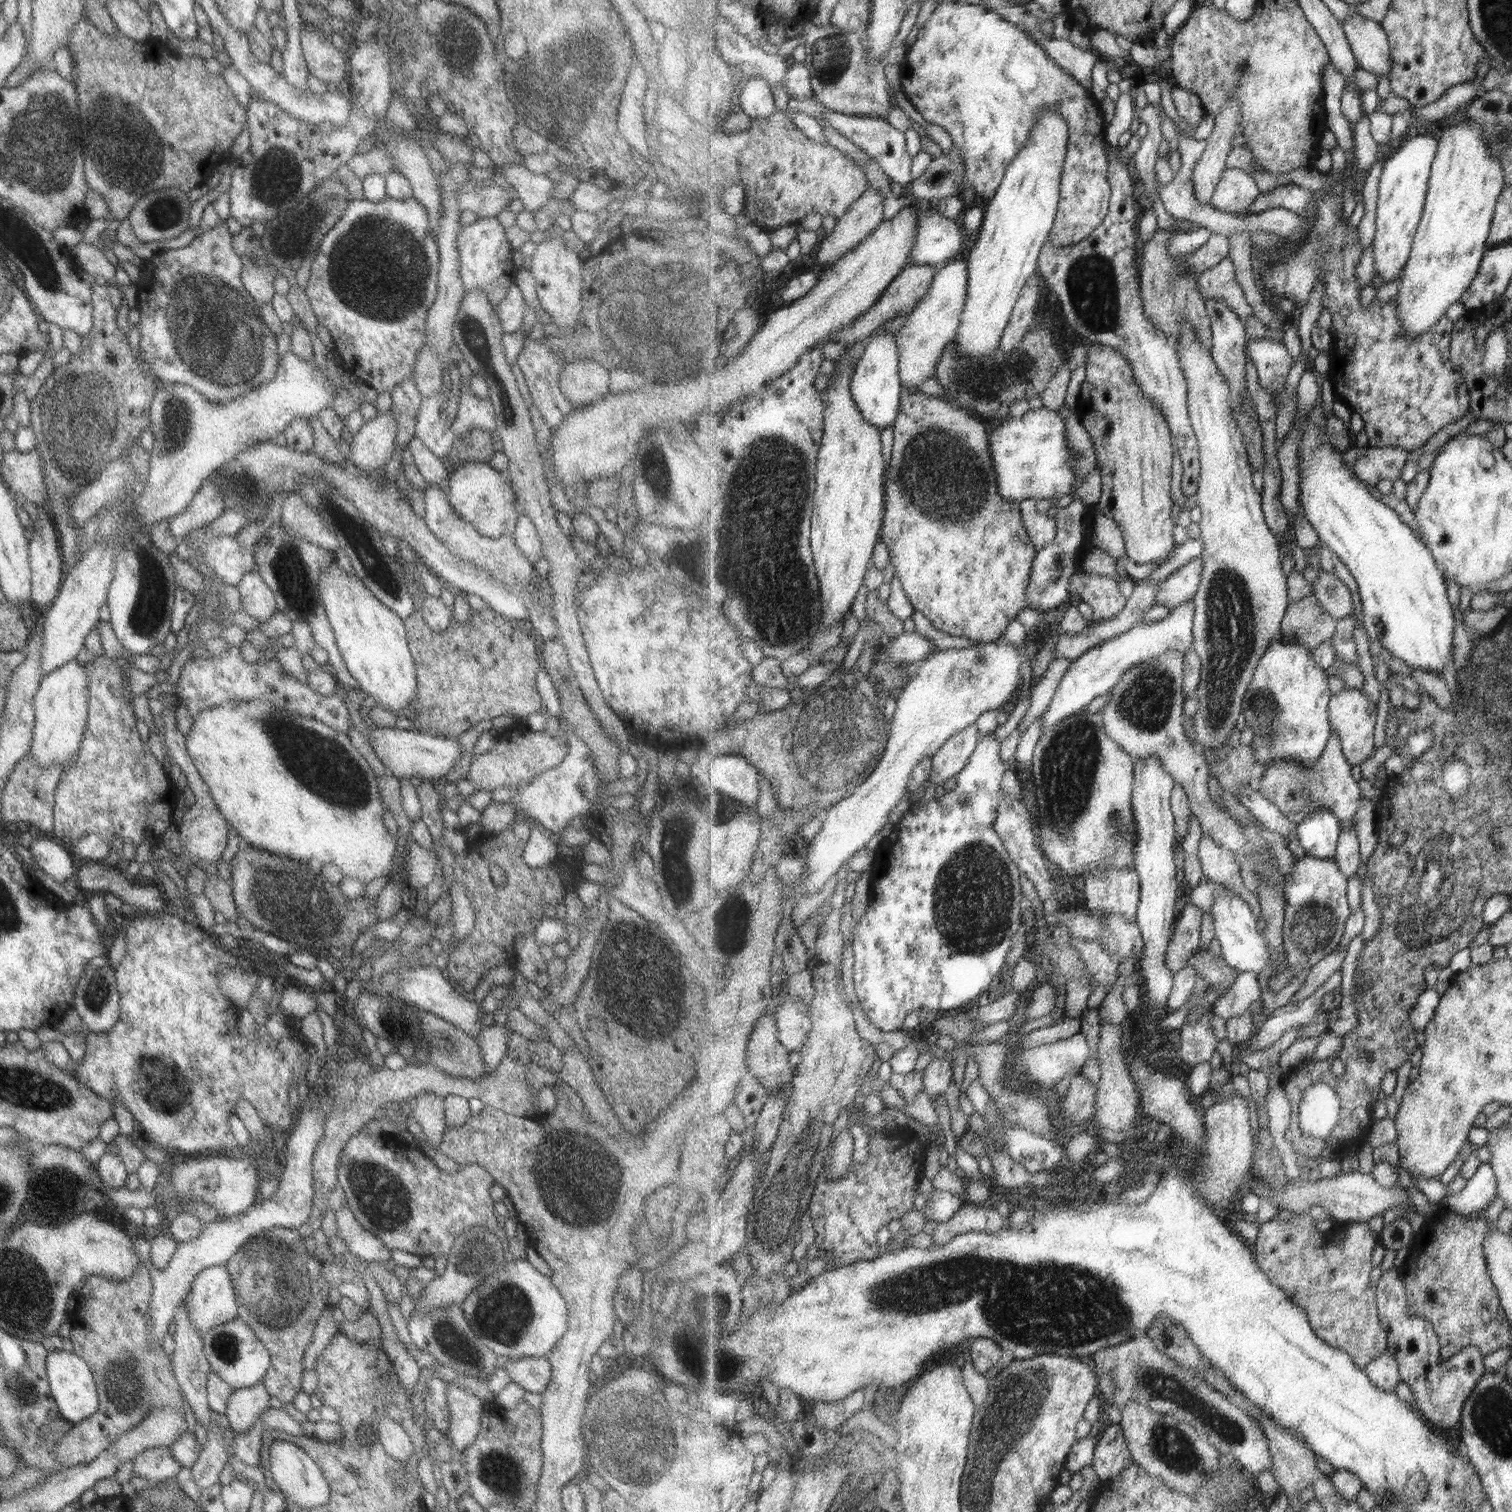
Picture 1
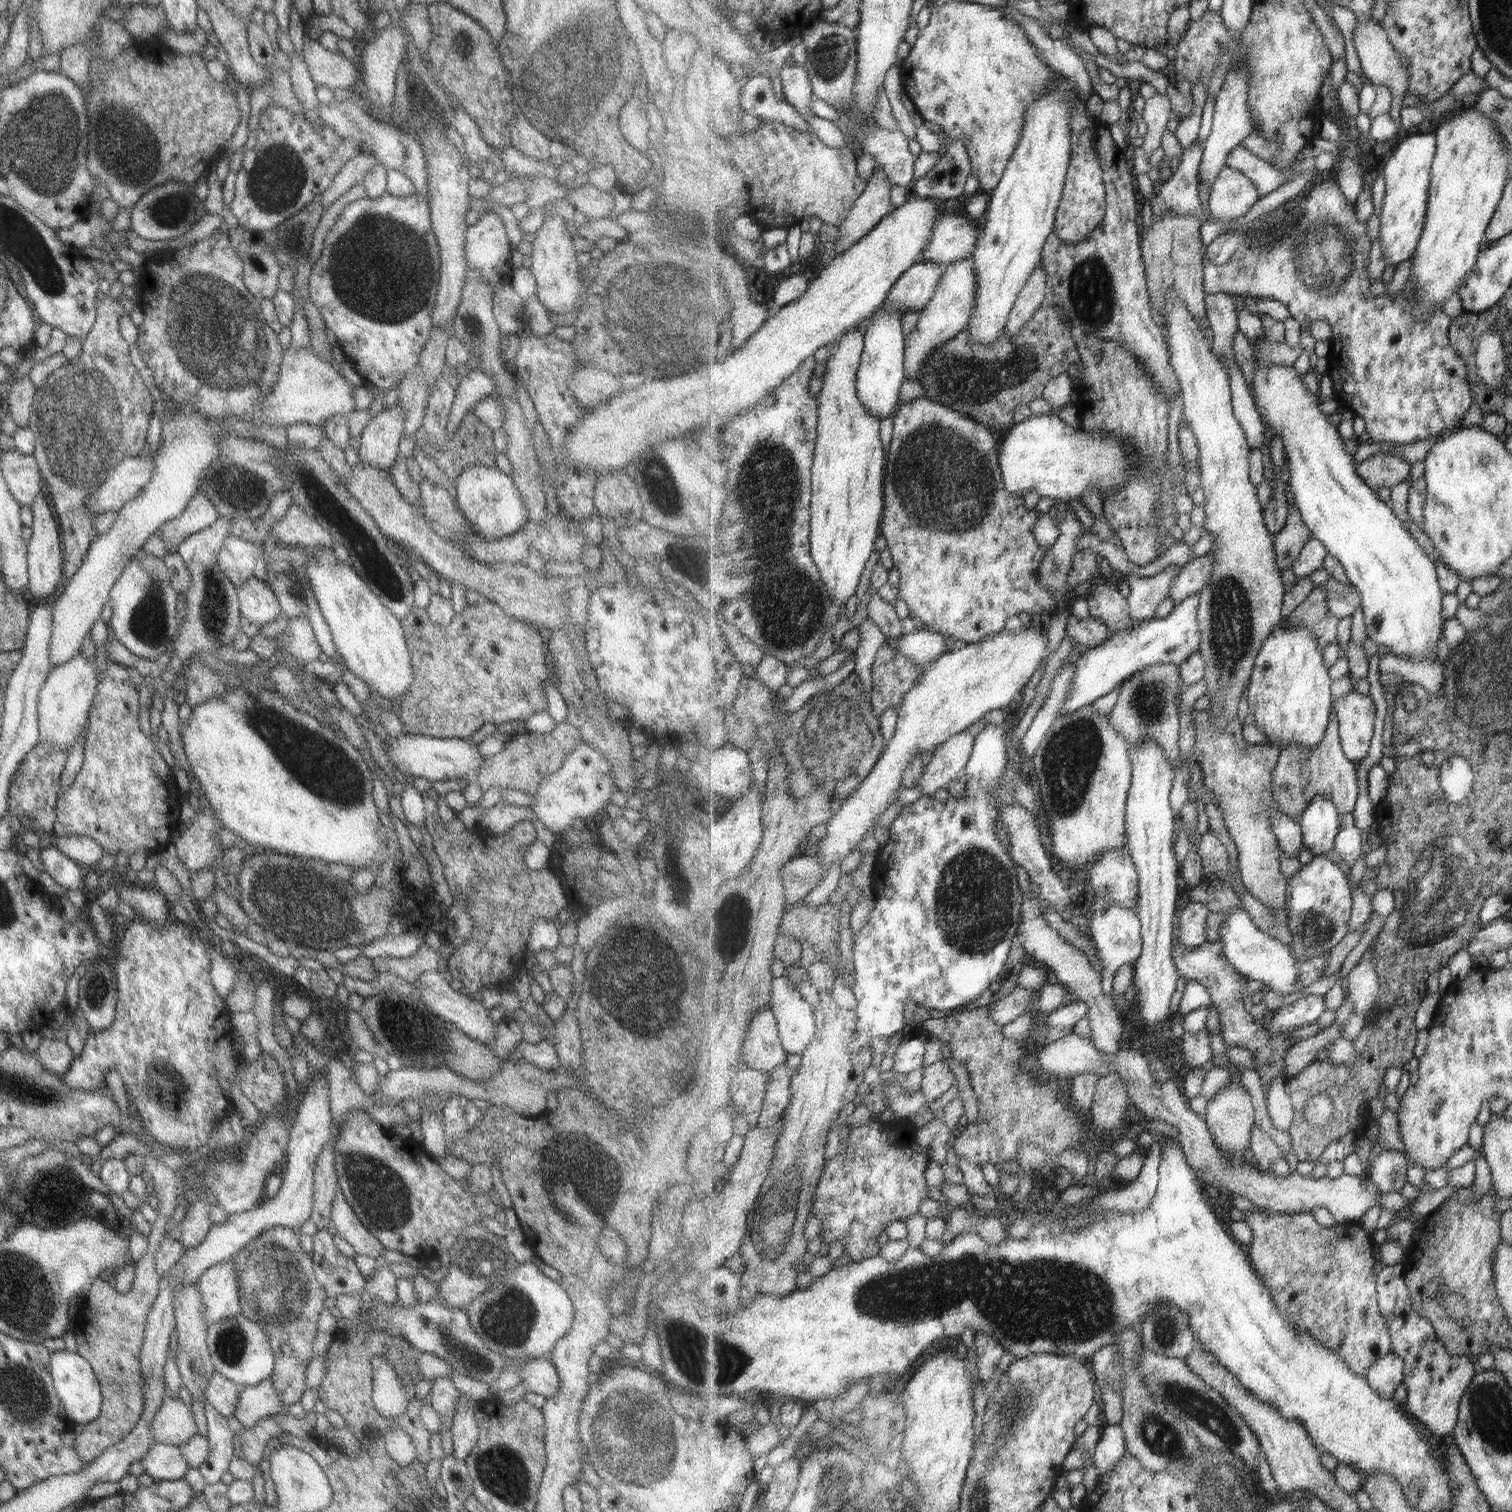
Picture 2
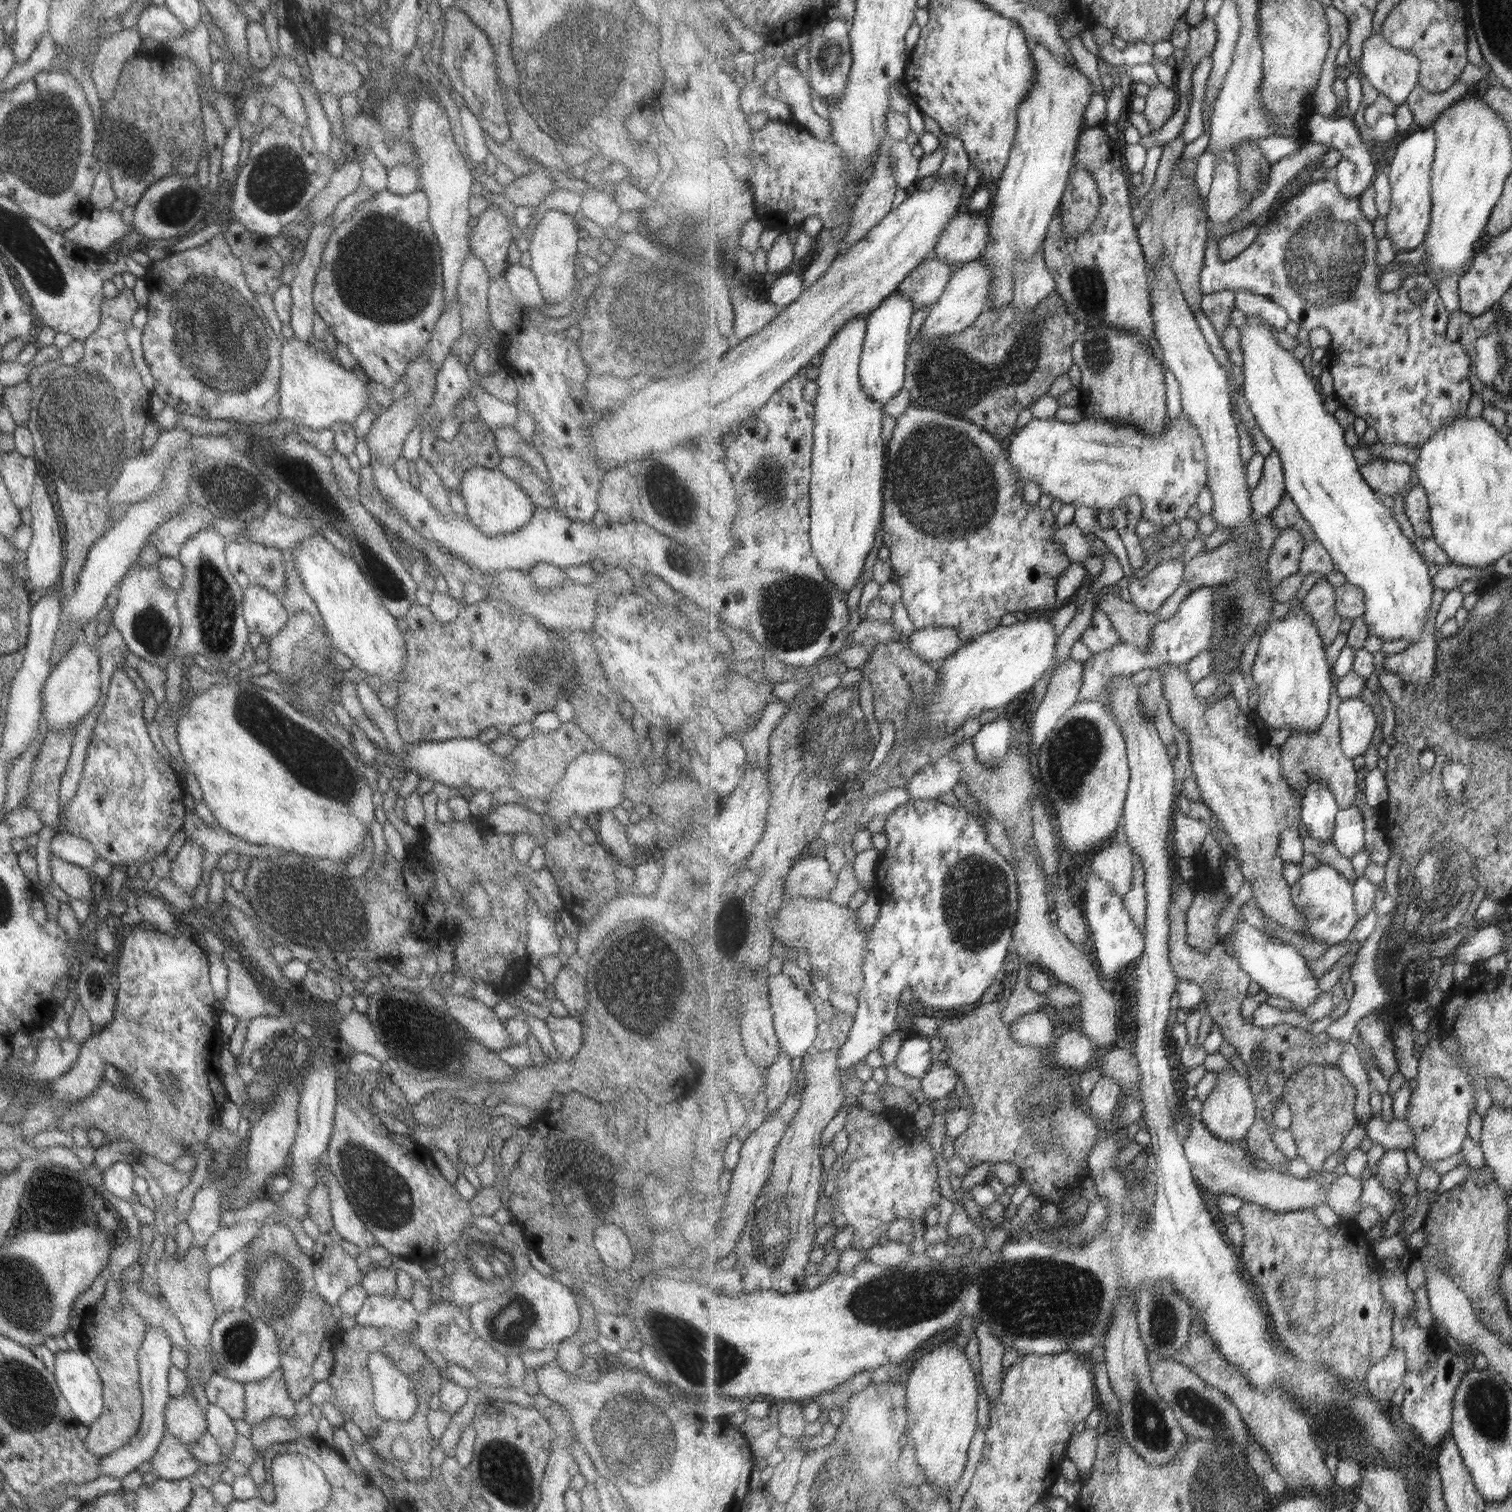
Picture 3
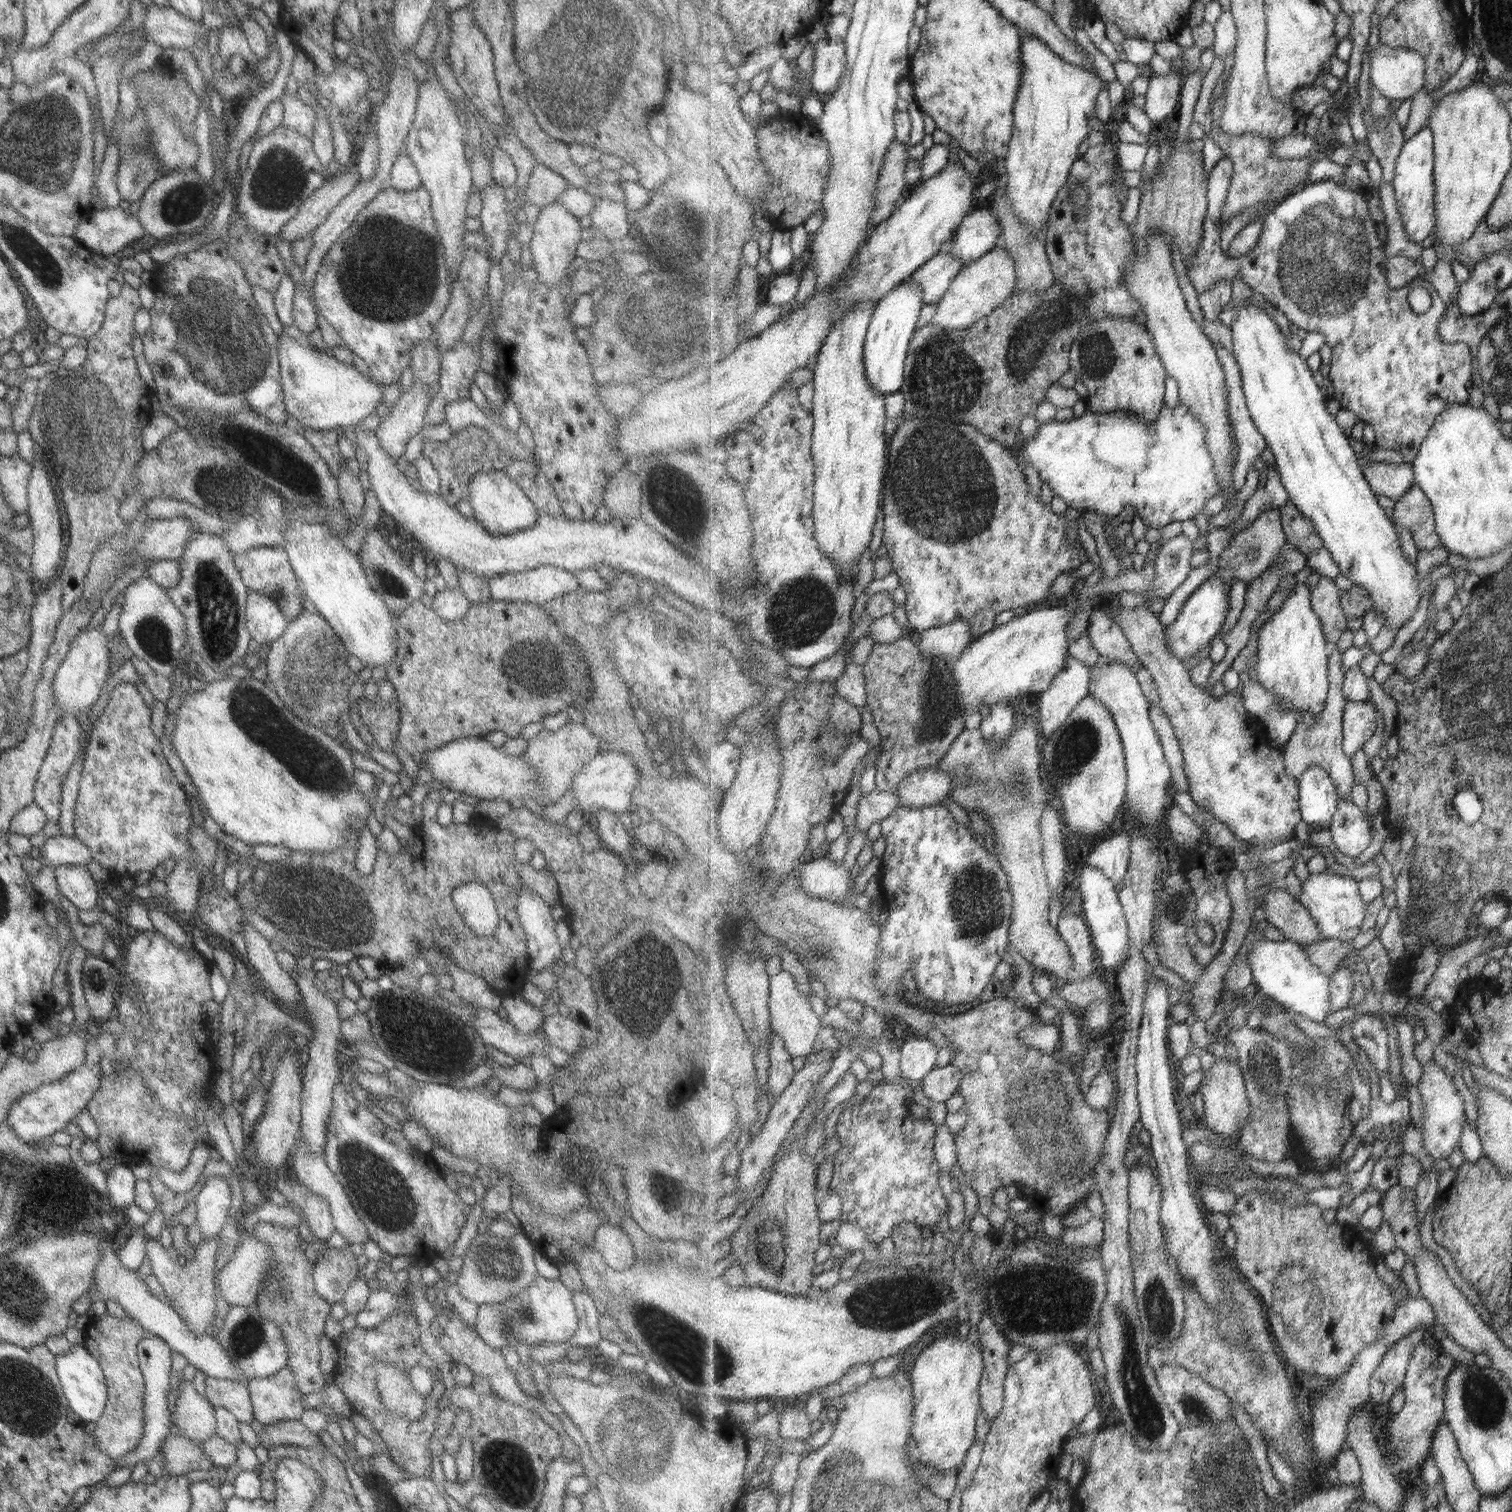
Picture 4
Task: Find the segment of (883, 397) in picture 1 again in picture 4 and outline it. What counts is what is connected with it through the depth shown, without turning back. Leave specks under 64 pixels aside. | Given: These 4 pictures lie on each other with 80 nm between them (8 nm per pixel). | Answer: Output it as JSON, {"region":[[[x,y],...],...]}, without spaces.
{"region":[[[909,279],[876,304],[865,342],[865,369],[867,380],[885,396],[901,391],[910,345],[925,305],[922,286]]]}

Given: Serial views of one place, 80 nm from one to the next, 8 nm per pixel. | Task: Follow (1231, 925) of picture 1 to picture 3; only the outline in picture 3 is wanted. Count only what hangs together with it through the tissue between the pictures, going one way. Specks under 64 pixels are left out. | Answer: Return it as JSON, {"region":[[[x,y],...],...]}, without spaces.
{"region":[[[1238,920],[1233,929],[1233,958],[1240,962],[1240,965],[1251,975],[1253,982],[1256,982],[1267,994],[1289,1000],[1297,1011],[1308,1010],[1315,1004],[1324,992],[1319,988],[1319,978],[1309,969],[1307,958],[1298,948],[1285,943],[1278,938],[1255,929],[1246,920]]]}

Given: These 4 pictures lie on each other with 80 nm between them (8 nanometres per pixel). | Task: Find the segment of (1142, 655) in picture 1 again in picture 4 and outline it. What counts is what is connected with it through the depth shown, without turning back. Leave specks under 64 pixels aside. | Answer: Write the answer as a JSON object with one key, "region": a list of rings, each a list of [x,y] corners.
{"region":[[[1211,577],[1204,582],[1185,603],[1176,622],[1172,626],[1166,626],[1166,637],[1170,649],[1185,662],[1203,650],[1225,624],[1230,600],[1226,583],[1229,582],[1226,582],[1223,577]]]}

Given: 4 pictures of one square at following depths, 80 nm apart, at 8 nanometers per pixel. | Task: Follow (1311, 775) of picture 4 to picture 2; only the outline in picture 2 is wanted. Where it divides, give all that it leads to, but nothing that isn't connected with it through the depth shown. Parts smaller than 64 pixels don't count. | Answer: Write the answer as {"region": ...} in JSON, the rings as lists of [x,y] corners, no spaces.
{"region":[[[1315,796],[1305,814],[1299,816],[1303,842],[1314,857],[1335,848],[1341,830],[1341,814],[1329,796]]]}

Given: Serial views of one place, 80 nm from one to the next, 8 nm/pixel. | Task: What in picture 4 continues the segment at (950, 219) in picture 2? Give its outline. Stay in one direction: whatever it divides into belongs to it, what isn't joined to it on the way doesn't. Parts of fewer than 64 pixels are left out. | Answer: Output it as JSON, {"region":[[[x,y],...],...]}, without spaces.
{"region":[[[991,208],[971,211],[962,225],[954,232],[954,237],[944,249],[962,258],[965,263],[979,260],[992,252],[1003,241],[1003,227]]]}

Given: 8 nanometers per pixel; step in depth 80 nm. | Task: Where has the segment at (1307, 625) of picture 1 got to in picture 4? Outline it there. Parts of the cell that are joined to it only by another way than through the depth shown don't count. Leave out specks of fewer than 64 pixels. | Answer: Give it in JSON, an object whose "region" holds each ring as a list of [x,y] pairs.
{"region":[[[1322,576],[1311,592],[1311,602],[1322,620],[1326,637],[1331,645],[1341,640],[1341,634],[1348,628],[1350,616],[1342,608],[1342,590],[1335,579]]]}

